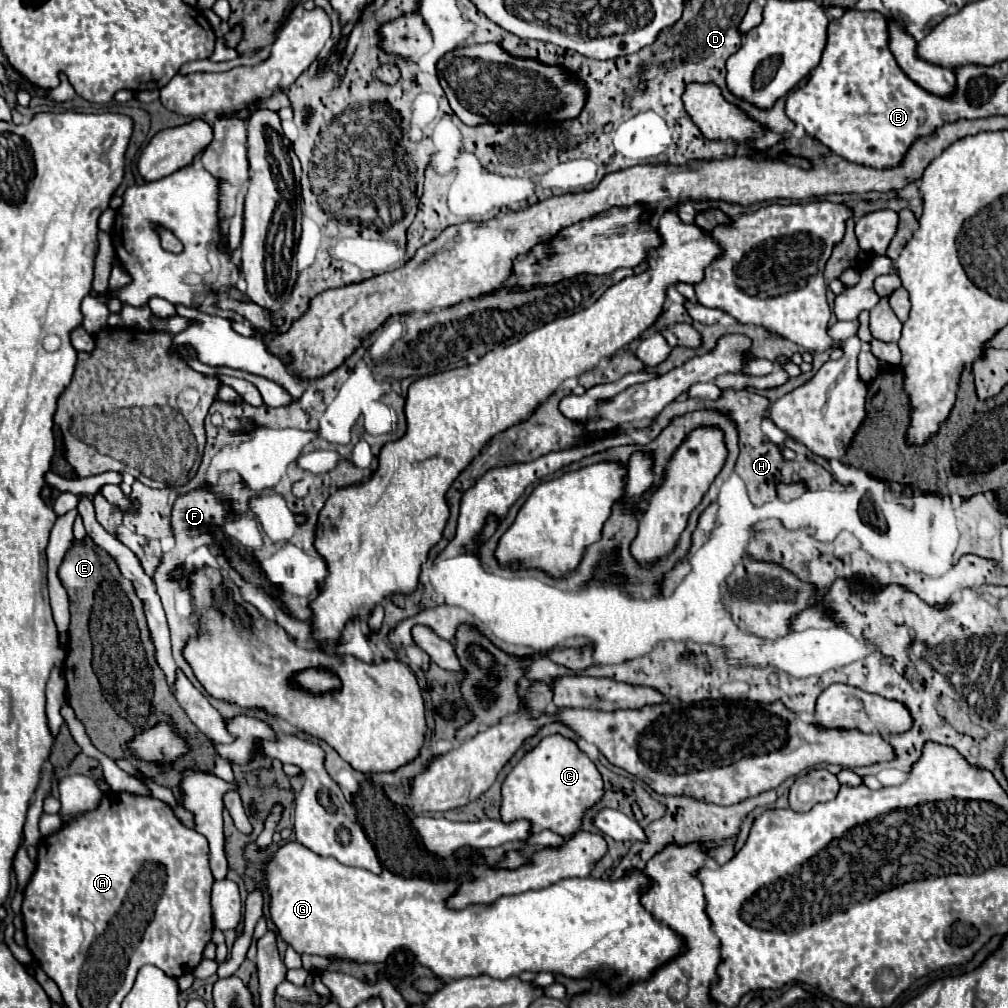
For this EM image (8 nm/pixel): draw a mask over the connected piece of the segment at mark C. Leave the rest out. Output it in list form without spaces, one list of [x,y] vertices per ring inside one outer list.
[[[560,733],[544,737],[532,751],[528,751],[502,783],[500,819],[514,823],[518,819],[530,821],[530,833],[550,829],[562,837],[576,833],[590,807],[604,797],[604,781],[594,761],[578,747],[574,739]]]

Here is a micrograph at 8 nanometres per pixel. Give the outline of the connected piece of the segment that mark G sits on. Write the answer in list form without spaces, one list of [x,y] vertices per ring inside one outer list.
[[[286,841],[282,843],[268,859],[262,861],[262,875],[264,875],[264,887],[268,889],[270,895],[270,903],[268,903],[268,915],[276,927],[278,939],[282,939],[286,945],[290,945],[298,955],[320,955],[320,957],[342,957],[346,961],[356,961],[356,963],[384,963],[390,955],[394,955],[398,949],[404,949],[406,953],[410,953],[420,965],[426,965],[434,971],[434,975],[444,977],[444,979],[462,979],[462,977],[476,977],[476,975],[488,975],[494,979],[508,979],[510,975],[520,975],[522,971],[550,971],[550,973],[562,973],[566,977],[586,977],[592,975],[596,979],[604,979],[610,981],[610,985],[620,991],[622,987],[626,987],[628,983],[636,983],[638,979],[648,979],[650,971],[658,969],[662,963],[674,959],[674,955],[678,955],[678,951],[682,951],[682,941],[678,939],[678,935],[674,935],[674,931],[670,931],[666,925],[658,923],[656,919],[652,919],[652,915],[640,905],[638,895],[642,893],[642,889],[648,887],[648,879],[644,873],[634,873],[628,875],[620,881],[602,881],[602,879],[592,879],[592,877],[584,877],[584,879],[562,879],[550,887],[544,887],[540,891],[526,891],[526,893],[518,893],[518,895],[506,895],[496,899],[492,905],[470,905],[466,909],[460,911],[452,911],[444,905],[446,897],[454,893],[454,889],[458,887],[460,881],[452,881],[452,883],[436,883],[430,879],[404,879],[398,877],[394,873],[390,873],[388,869],[382,871],[382,875],[374,875],[366,869],[358,869],[358,867],[348,867],[338,863],[336,859],[330,857],[318,857],[314,855],[310,849],[302,847],[296,841]]]

